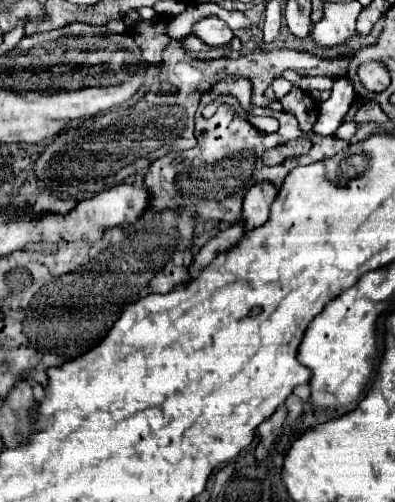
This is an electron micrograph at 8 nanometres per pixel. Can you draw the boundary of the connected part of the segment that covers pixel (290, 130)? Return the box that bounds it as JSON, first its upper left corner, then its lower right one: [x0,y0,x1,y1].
[278,116,305,143]

